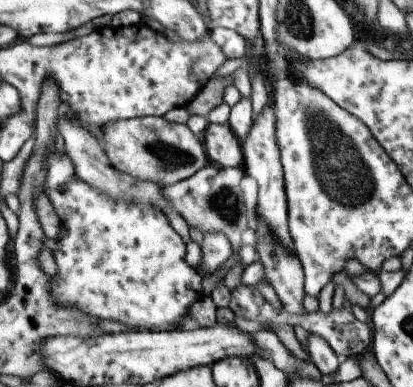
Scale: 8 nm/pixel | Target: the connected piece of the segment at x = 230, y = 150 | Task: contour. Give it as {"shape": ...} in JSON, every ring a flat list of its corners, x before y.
{"shape":[[228,123,210,124,202,135,207,155,220,168,241,168,245,164,242,141,235,135]]}

